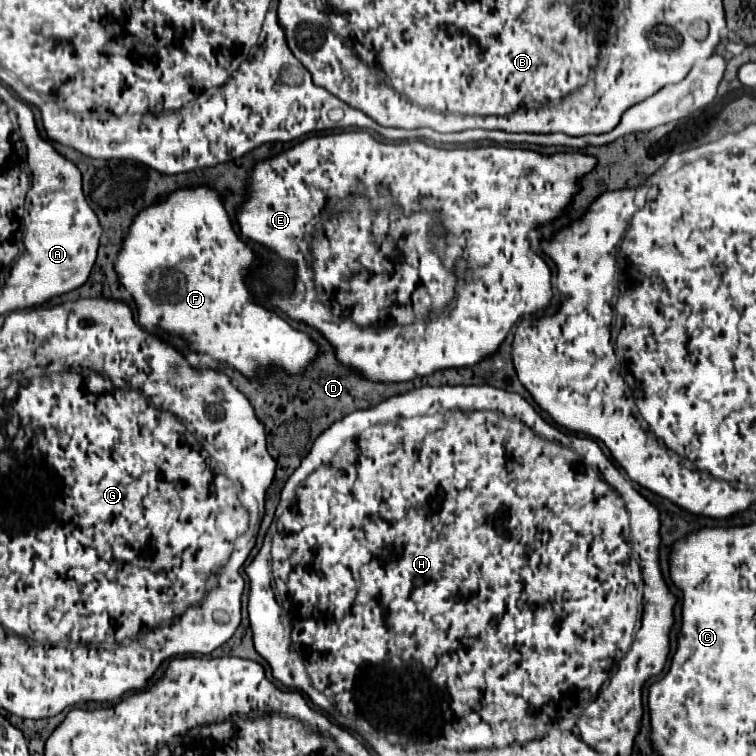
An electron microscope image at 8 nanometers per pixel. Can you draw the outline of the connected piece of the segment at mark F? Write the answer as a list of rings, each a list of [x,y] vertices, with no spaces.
[[[192,188],[172,192],[166,200],[144,208],[134,218],[114,268],[120,276],[120,284],[138,304],[142,326],[156,326],[174,332],[188,340],[196,352],[226,362],[248,378],[272,364],[280,366],[288,374],[300,374],[316,356],[318,346],[306,334],[294,330],[276,312],[270,312],[266,306],[254,302],[244,284],[244,274],[254,264],[258,264],[258,260],[232,230],[218,192],[210,188]]]

